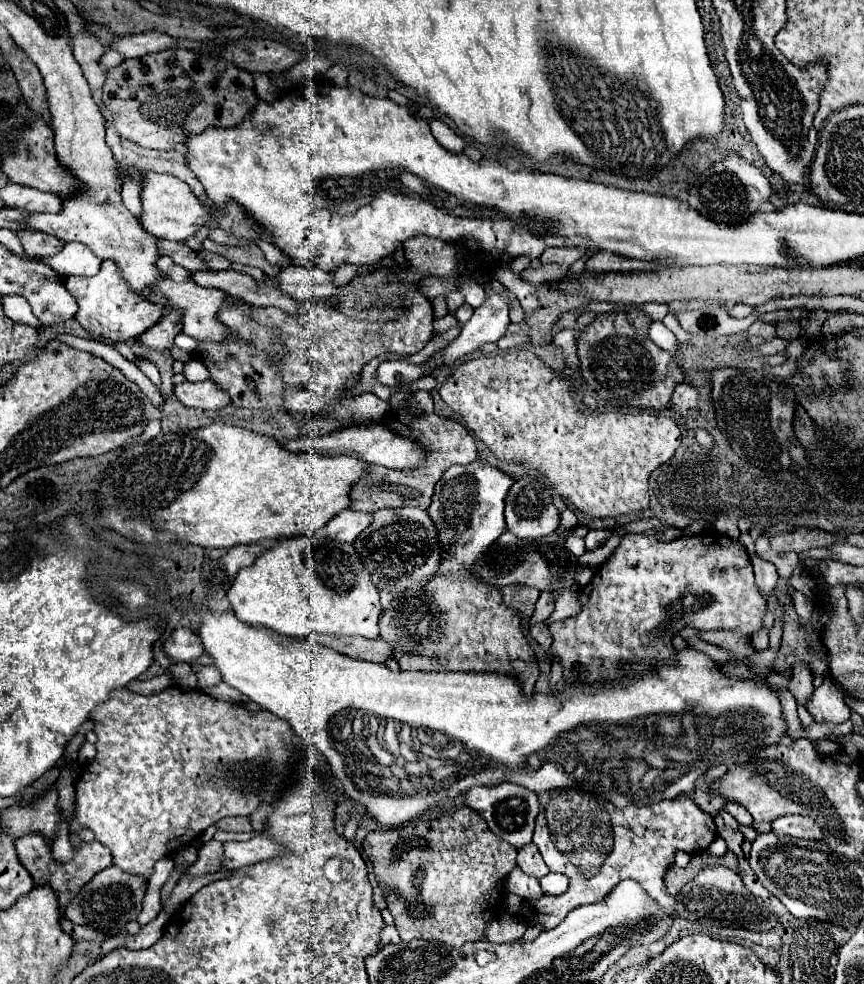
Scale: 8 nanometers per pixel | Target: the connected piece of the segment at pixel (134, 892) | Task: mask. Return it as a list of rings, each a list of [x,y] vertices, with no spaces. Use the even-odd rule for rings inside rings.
[[[108,867],[104,871],[100,871],[90,883],[86,883],[80,893],[72,899],[72,903],[68,905],[64,917],[76,925],[84,925],[84,927],[92,927],[98,933],[104,935],[114,935],[118,931],[122,931],[126,927],[126,923],[136,921],[140,911],[142,911],[142,899],[144,899],[144,891],[146,891],[146,881],[142,877],[124,873],[118,867]]]

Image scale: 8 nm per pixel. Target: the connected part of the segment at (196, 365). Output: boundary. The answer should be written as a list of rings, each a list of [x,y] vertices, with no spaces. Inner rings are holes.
[[[188,361],[188,363],[184,363],[182,375],[186,377],[186,381],[198,383],[198,381],[206,381],[208,379],[208,369],[200,361]]]

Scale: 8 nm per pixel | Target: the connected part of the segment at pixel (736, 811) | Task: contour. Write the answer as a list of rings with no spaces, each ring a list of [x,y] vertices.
[[[728,802],[725,805],[725,809],[730,813],[738,823],[746,826],[752,826],[753,818],[744,807],[738,805],[738,803]]]

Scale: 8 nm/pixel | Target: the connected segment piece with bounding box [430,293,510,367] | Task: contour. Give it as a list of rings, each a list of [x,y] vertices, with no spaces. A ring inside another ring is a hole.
[[[488,293],[486,301],[474,311],[472,319],[462,327],[462,333],[444,351],[440,351],[440,355],[430,363],[430,367],[436,367],[440,363],[452,363],[452,361],[456,361],[468,353],[474,353],[484,343],[496,343],[506,333],[506,327],[510,325],[508,315],[510,315],[510,299],[500,295],[500,293]]]

